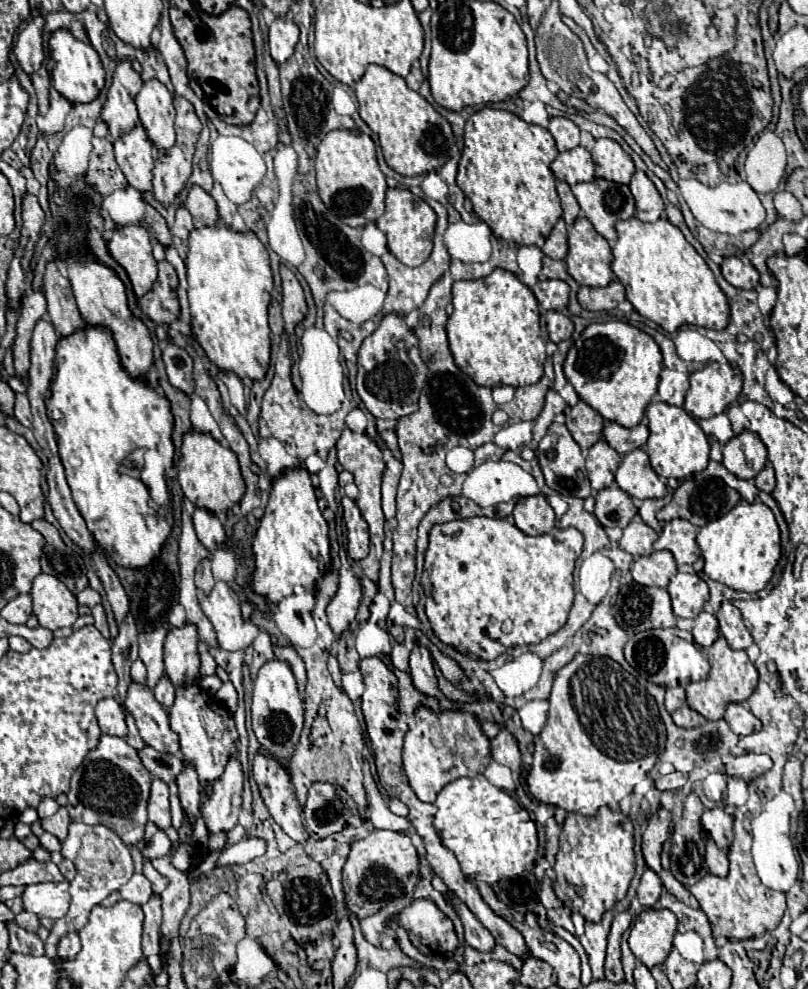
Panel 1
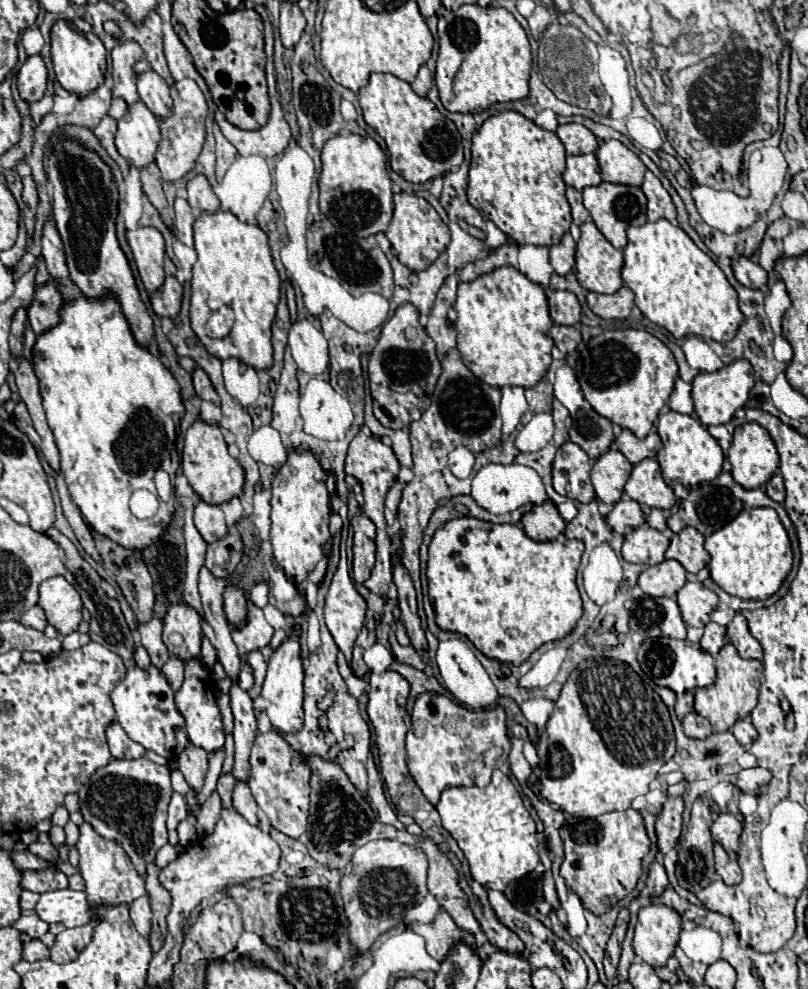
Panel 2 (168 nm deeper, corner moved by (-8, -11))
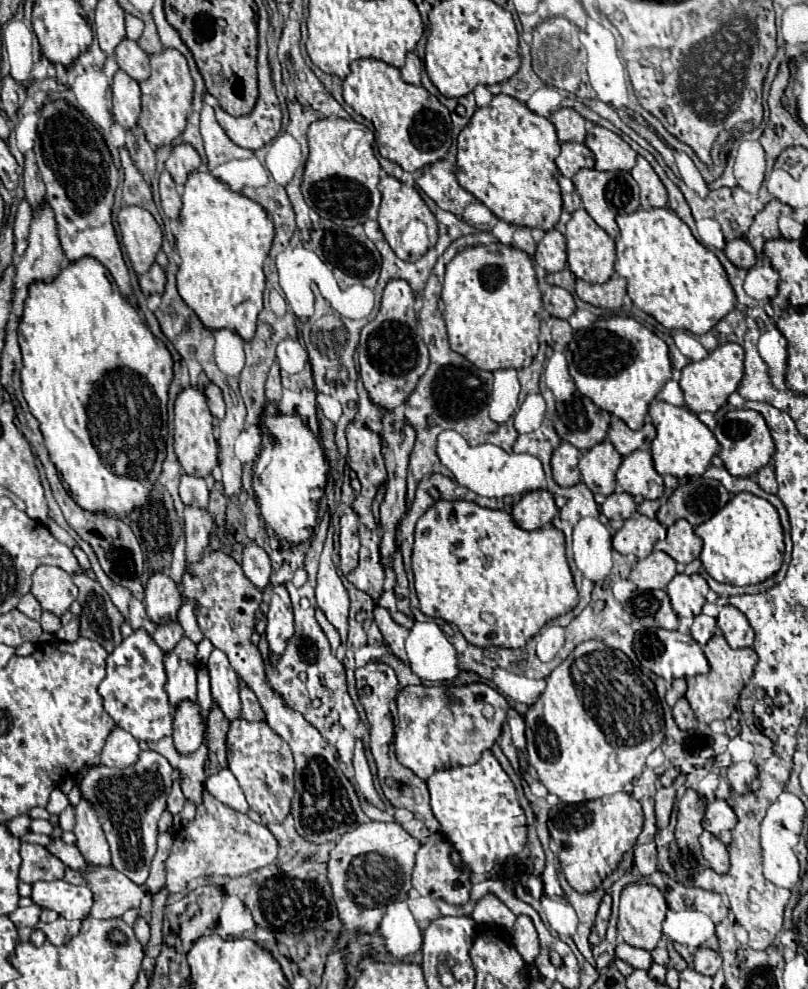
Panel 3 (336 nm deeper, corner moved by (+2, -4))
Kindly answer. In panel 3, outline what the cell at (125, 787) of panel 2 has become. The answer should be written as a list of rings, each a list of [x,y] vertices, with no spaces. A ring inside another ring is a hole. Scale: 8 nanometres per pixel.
[[[142,751],[136,765],[130,767],[106,767],[94,765],[80,779],[80,795],[96,811],[102,829],[106,833],[112,865],[124,873],[136,885],[142,885],[148,877],[150,861],[156,853],[158,819],[166,809],[166,797],[172,785],[172,765],[154,751]]]

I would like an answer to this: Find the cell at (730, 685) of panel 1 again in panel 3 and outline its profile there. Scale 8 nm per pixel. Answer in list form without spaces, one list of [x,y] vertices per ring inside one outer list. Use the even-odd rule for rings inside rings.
[[[714,635],[704,647],[704,655],[710,663],[710,673],[687,678],[685,698],[690,703],[690,707],[694,709],[700,723],[712,723],[714,719],[728,719],[730,713],[736,709],[740,691],[744,683],[752,677],[752,671],[756,665],[756,651],[732,649],[722,635]]]

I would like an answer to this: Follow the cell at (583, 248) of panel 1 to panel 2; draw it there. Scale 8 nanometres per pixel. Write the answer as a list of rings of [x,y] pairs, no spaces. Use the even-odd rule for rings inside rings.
[[[592,220],[582,226],[582,236],[576,248],[576,276],[578,282],[590,292],[614,294],[622,286],[622,250],[614,248]]]

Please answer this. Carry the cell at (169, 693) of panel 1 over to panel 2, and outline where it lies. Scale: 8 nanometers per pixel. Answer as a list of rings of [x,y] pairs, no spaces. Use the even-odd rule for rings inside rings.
[[[170,656],[168,662],[162,666],[162,672],[164,672],[164,676],[168,678],[170,686],[174,688],[174,692],[180,688],[182,680],[184,680],[184,664],[186,664],[186,662],[184,662],[182,658]]]

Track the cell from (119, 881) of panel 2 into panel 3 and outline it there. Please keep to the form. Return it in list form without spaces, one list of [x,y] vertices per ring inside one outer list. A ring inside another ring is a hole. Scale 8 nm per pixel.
[[[80,801],[76,807],[74,835],[76,835],[76,847],[80,849],[88,867],[112,867],[102,825],[96,813],[90,809],[90,805],[86,805],[86,801]]]

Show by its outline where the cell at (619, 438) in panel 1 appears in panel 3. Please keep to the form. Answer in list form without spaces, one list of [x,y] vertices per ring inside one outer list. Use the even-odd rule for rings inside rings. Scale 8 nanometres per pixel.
[[[612,417],[612,423],[610,423],[610,429],[608,429],[608,439],[610,443],[616,447],[616,451],[626,457],[630,455],[632,451],[636,449],[650,449],[650,443],[652,439],[656,437],[656,429],[652,423],[646,423],[642,429],[638,431],[632,431],[622,419],[618,417]]]

